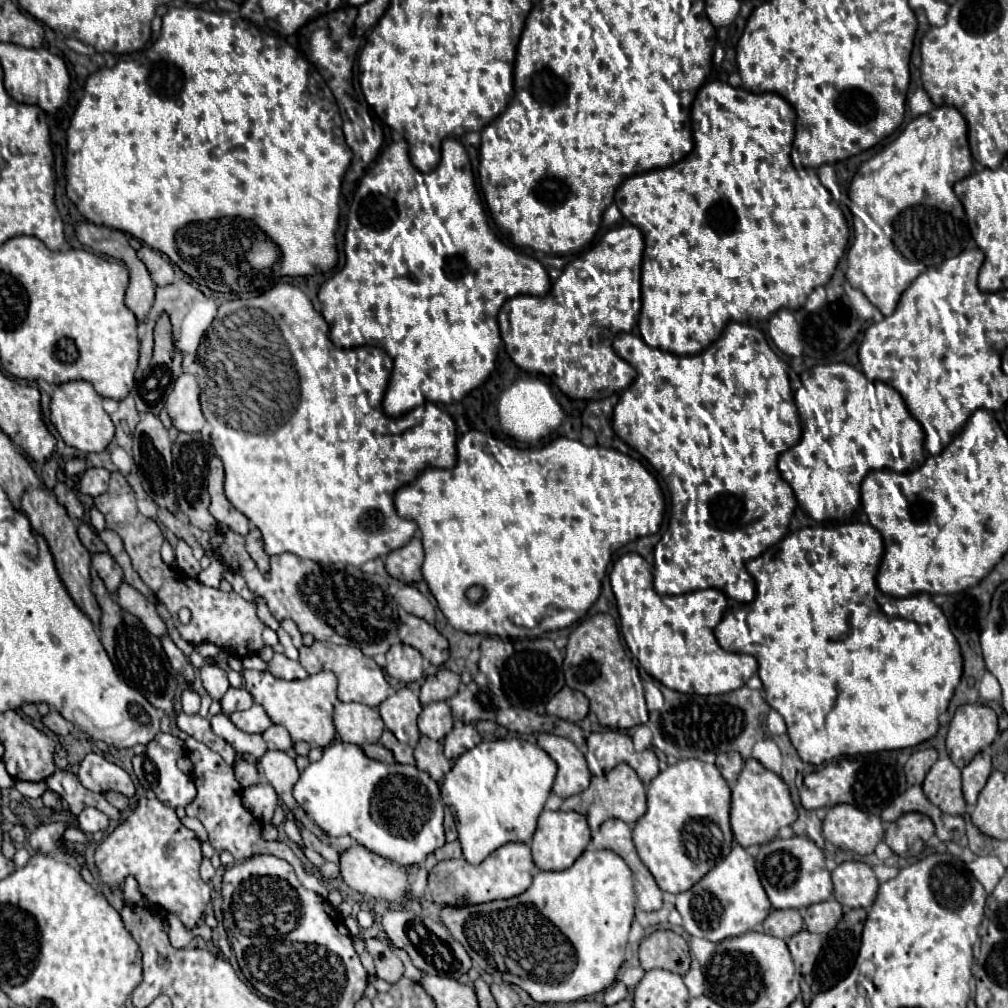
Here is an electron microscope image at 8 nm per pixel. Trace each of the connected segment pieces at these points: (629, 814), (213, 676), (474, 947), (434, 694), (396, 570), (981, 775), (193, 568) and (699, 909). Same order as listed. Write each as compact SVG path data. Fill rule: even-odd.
M620 763L604 777L592 777L590 787L578 795L564 799L560 809L582 813L588 819L590 829L598 829L606 819L612 819L612 817L622 819L624 823L636 823L646 811L646 789L640 783L636 771L632 771L632 767L628 767L626 763Z
M206 665L200 669L200 679L202 679L202 685L206 689L206 693L212 697L212 699L222 699L222 695L228 691L230 683L228 683L228 677L226 677L226 671L216 667L216 665Z
M588 847L570 869L538 871L528 891L506 901L490 901L470 907L440 907L440 921L456 941L468 951L486 973L522 987L536 1003L570 1003L604 991L614 983L628 943L634 919L634 881L632 871L614 851Z
M440 669L436 675L424 679L420 689L420 703L428 705L434 701L448 701L460 685L460 677L448 669Z
M414 537L408 545L392 551L386 557L386 571L390 577L402 581L402 583L418 583L422 579L420 567L424 561L424 551L422 551L422 541Z
M988 751L978 753L964 769L962 769L962 793L968 807L976 805L976 797L986 785L988 777L992 773L992 759Z
M180 539L178 545L176 545L176 549L174 549L174 553L176 553L176 563L178 563L178 567L180 567L186 575L190 575L190 577L198 577L198 573L200 573L202 569L200 569L198 559L192 555L190 545L188 545L186 541Z
M736 845L726 859L722 859L708 875L700 879L700 883L684 893L678 893L676 909L684 919L684 929L692 937L702 937L718 943L728 937L752 931L754 925L762 923L768 917L772 905L760 883L754 859L746 853L744 847Z

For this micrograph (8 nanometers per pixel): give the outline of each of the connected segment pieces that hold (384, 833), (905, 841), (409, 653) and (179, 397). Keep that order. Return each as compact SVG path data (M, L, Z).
M332 743L324 749L320 761L310 763L294 785L294 797L298 805L310 815L310 819L328 835L342 837L350 835L360 845L372 853L394 861L400 867L420 865L430 853L446 843L444 839L444 803L440 799L440 787L434 785L434 779L414 767L402 763L382 763L368 759L358 745L352 743Z
M906 813L898 821L892 821L886 829L884 843L900 857L910 857L912 845L922 839L928 841L934 835L934 823L922 813Z
M396 643L386 653L386 673L402 683L412 683L422 677L422 655L410 645Z
M182 373L176 379L174 389L166 401L166 411L172 419L172 425L178 431L194 433L206 425L206 419L200 411L198 393L200 393L200 387L198 387L198 379L194 375Z

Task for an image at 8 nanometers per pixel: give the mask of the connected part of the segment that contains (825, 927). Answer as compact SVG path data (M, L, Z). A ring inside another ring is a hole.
M832 897L822 903L810 905L800 911L806 923L806 929L812 933L828 933L842 919L842 905Z

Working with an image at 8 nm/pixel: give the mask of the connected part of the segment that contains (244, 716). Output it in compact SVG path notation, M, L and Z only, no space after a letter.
M252 705L246 711L236 711L230 715L230 719L244 733L264 733L272 725L270 717L260 705Z

